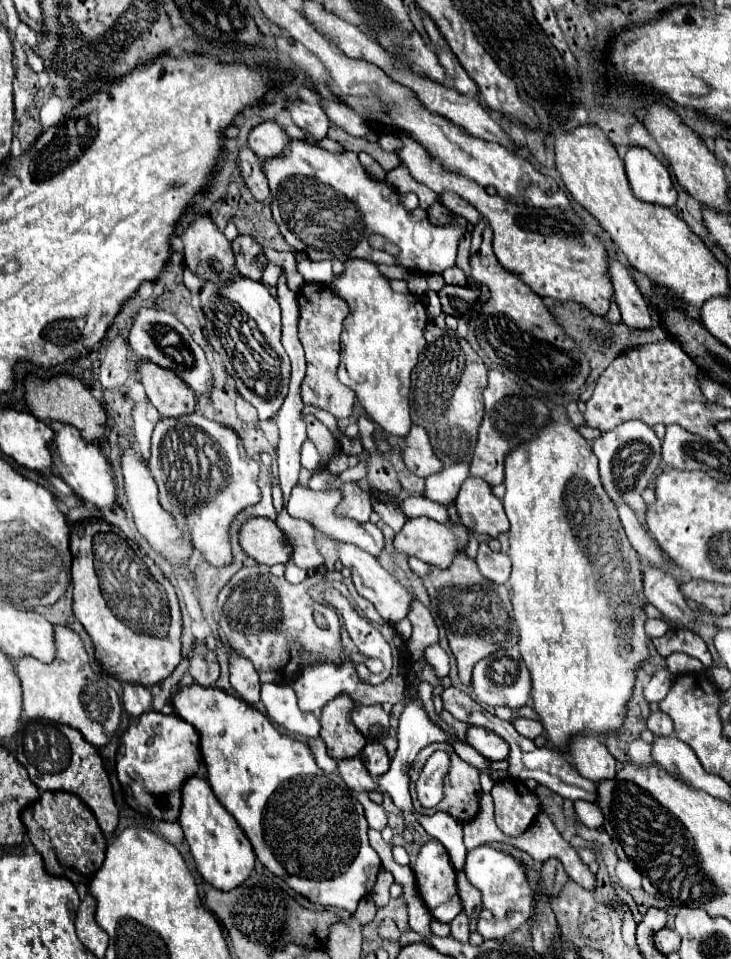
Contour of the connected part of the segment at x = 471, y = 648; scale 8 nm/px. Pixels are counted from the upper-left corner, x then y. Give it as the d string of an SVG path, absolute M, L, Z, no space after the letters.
M458 552L448 568L430 568L426 562L412 558L408 562L412 572L422 578L430 594L432 606L436 606L438 616L444 622L450 650L458 662L458 676L462 684L468 686L472 680L472 668L480 658L510 648L518 642L512 606L510 602L502 602L502 598L498 596L498 586L494 586L484 576L480 580L480 570L476 562L464 552Z

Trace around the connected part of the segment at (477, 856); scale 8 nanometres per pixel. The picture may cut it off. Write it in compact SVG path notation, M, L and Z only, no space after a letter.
M480 846L474 848L472 852L468 852L466 856L466 864L464 864L464 872L468 882L480 890L482 894L482 910L492 912L494 922L484 920L482 916L478 918L476 930L482 934L482 938L486 940L504 940L508 934L516 932L518 928L522 928L524 924L528 924L530 916L532 916L532 890L530 884L526 880L526 872L522 868L522 864L518 860L514 860L514 856L494 850L492 846Z

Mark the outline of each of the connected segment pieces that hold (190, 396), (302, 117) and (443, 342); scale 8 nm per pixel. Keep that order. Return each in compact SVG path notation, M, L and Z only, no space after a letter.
M150 360L136 362L136 370L150 404L162 416L184 416L194 412L196 394L180 380L180 376Z
M286 100L286 110L290 112L292 122L296 126L300 126L302 130L310 132L316 140L326 136L330 120L328 120L328 116L324 114L324 110L318 104L308 104L308 102L296 104L294 100Z
M428 324L426 326L426 346L420 352L418 364L412 370L412 408L410 408L410 416L414 424L420 424L422 428L426 428L432 448L438 456L438 460L444 466L452 466L456 462L462 464L470 464L472 460L472 452L476 448L476 436L478 436L478 428L482 422L482 414L484 414L484 402L482 402L482 390L488 384L488 370L482 362L482 358L470 348L470 344L456 336L456 332L448 330L448 328L438 328L436 324Z

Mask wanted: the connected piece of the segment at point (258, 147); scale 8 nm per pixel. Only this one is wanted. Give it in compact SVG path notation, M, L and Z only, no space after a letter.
M262 122L248 136L248 146L262 160L284 152L286 144L288 144L288 136L276 122Z

